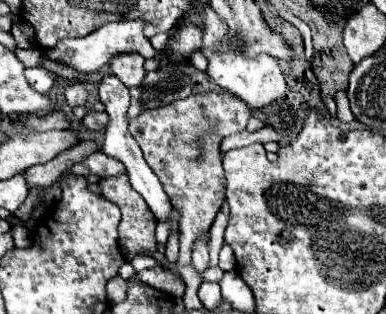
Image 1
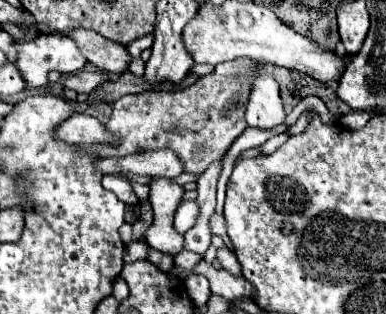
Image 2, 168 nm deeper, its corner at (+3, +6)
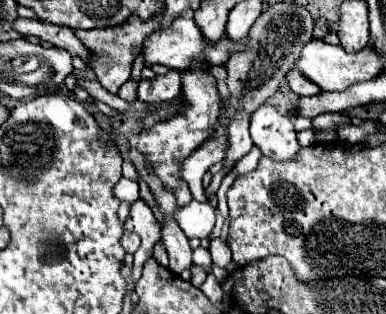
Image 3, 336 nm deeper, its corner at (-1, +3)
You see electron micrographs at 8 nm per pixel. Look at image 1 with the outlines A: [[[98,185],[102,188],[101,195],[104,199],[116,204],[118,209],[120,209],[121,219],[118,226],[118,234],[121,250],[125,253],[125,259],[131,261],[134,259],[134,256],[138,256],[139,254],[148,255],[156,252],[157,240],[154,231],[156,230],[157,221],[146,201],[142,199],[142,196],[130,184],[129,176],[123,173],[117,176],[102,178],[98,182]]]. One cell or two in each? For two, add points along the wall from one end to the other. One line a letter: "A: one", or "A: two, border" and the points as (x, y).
A: one

